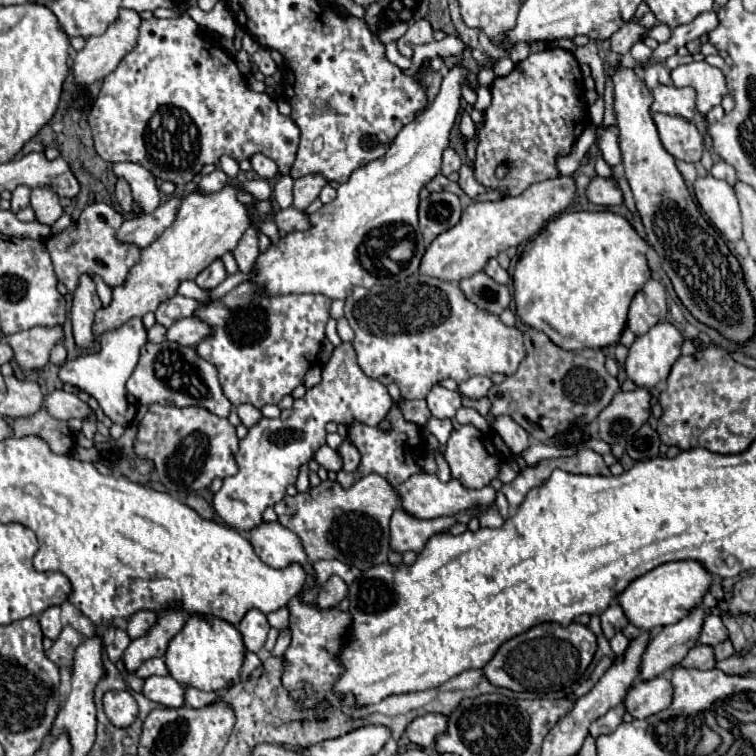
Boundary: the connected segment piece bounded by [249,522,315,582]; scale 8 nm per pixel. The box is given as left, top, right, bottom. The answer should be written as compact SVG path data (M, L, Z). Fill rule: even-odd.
M263 522L261 526L253 528L249 532L249 542L253 544L255 554L271 568L287 568L289 564L297 562L307 572L307 580L315 580L313 564L309 562L301 540L279 522Z

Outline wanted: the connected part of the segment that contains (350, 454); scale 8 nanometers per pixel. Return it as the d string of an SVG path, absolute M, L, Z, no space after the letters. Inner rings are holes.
M343 440L339 452L341 452L341 458L343 458L343 470L345 472L355 472L359 468L359 462L361 462L359 450L353 444L349 444L347 440Z

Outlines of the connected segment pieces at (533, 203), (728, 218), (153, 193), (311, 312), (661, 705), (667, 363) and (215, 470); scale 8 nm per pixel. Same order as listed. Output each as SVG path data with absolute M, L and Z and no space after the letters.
M559 176L555 180L545 180L531 184L521 196L501 198L495 202L471 202L463 212L463 218L451 230L439 234L429 246L421 262L421 272L435 276L439 280L457 282L459 278L469 278L471 274L485 268L489 258L495 258L501 250L519 246L523 240L535 236L541 226L573 206L577 200L575 178Z
M709 174L705 178L697 178L695 196L703 212L711 218L711 222L727 240L741 240L741 214L733 186L729 188L727 182L717 180Z
M119 162L119 164L113 164L113 172L115 172L115 176L125 178L129 182L133 200L141 208L139 214L151 214L159 206L161 194L159 194L159 188L155 186L155 178L141 164Z
M243 282L243 284L239 284L239 286L231 292L231 302L233 302L233 306L229 308L229 306L225 306L225 304L223 304L223 298L221 298L221 300L209 302L207 306L197 308L197 310L193 312L193 316L195 316L197 320L207 322L207 326L211 328L211 334L209 334L203 342L199 342L199 344L195 346L195 352L197 352L197 356L201 356L203 360L211 362L211 364L217 368L217 374L219 374L219 382L221 382L223 394L231 400L231 404L233 404L233 406L239 406L239 404L245 404L245 402L253 404L255 408L263 408L265 404L279 404L279 400L281 400L283 396L291 394L291 392L293 392L299 384L303 384L303 376L305 376L305 372L307 372L307 370L309 370L309 368L317 362L317 352L319 352L319 348L321 348L323 340L325 340L325 324L327 324L327 320L329 320L331 300L329 300L327 296L323 296L323 294L285 294L285 296L261 296L261 294L259 294L257 284L253 284L253 282Z
M665 676L647 682L635 682L627 692L625 706L633 718L647 718L669 708L673 702L673 686Z
M669 322L655 324L647 334L637 336L635 342L631 344L629 356L627 356L627 362L625 362L627 378L631 382L635 382L635 386L643 386L643 388L657 386L659 382L663 382L669 376L671 366L681 356L681 344L683 344L683 336L673 324L669 324Z
M151 404L149 412L139 422L133 448L139 458L155 464L159 482L179 498L187 492L199 492L215 478L227 478L239 470L235 462L239 448L235 426L227 418L219 418L201 406L177 408Z

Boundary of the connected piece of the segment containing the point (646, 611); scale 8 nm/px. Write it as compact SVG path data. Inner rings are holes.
M697 560L667 562L631 582L629 588L619 596L619 604L623 606L623 610L627 610L631 624L649 632L683 620L691 610L701 606L703 596L711 590L713 584L715 576L707 572L707 568Z

